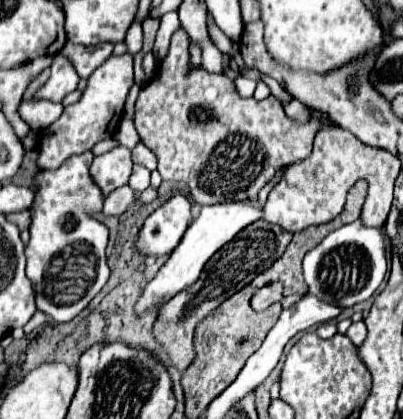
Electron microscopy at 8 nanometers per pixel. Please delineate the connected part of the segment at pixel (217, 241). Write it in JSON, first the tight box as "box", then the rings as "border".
{"box":[137,199,263,313],"border":[[[243,199],[243,201],[235,201],[235,203],[217,203],[217,205],[203,207],[199,217],[185,231],[181,243],[175,247],[175,251],[171,253],[167,263],[145,285],[145,291],[143,291],[141,299],[137,301],[137,313],[145,313],[145,311],[153,309],[153,305],[159,303],[161,299],[171,299],[185,287],[193,285],[195,279],[199,279],[203,265],[209,261],[209,257],[215,251],[219,251],[225,243],[229,243],[241,229],[245,229],[247,225],[255,223],[261,217],[263,217],[263,207],[257,203],[257,199]]]}

